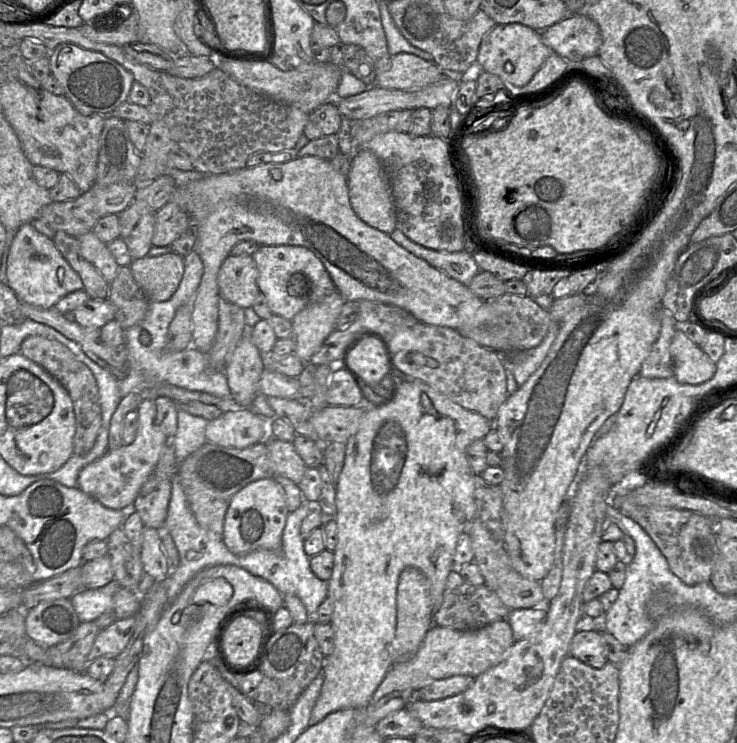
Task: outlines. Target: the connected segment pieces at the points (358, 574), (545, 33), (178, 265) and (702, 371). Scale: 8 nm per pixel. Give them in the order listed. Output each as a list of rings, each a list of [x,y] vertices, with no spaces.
[[[396,372],[394,378],[394,394],[392,398],[378,406],[367,406],[360,421],[357,432],[345,443],[345,460],[339,479],[336,483],[336,523],[337,545],[333,551],[334,565],[332,576],[328,581],[328,597],[334,606],[331,624],[335,631],[335,646],[331,655],[325,656],[322,672],[324,682],[312,709],[309,726],[322,721],[327,715],[338,710],[348,708],[364,708],[367,706],[375,691],[383,681],[389,669],[395,664],[395,637],[397,626],[397,587],[399,576],[406,567],[420,569],[430,583],[430,594],[433,604],[433,614],[440,608],[443,602],[443,593],[449,573],[457,568],[454,563],[454,554],[457,541],[461,533],[466,531],[467,525],[477,515],[475,501],[474,475],[467,459],[467,447],[475,440],[484,439],[493,427],[493,421],[481,414],[467,410],[438,391],[436,388],[423,381],[407,378]]]
[[[581,14],[567,15],[539,32],[551,51],[569,64],[579,64],[583,59],[597,55],[602,44],[597,23]]]
[[[175,252],[133,260],[130,269],[135,282],[150,302],[166,301],[177,290],[184,274],[184,258]]]
[[[677,330],[673,337],[670,353],[674,377],[681,384],[702,384],[716,372],[716,364],[681,330]]]

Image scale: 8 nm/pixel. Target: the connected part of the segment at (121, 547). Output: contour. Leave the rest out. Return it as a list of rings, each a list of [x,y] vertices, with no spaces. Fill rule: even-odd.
[[[122,527],[115,529],[105,540],[114,570],[114,579],[133,593],[137,593],[144,572],[141,552],[136,550]]]

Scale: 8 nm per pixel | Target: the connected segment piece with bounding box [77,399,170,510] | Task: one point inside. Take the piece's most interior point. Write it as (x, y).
(115, 479)

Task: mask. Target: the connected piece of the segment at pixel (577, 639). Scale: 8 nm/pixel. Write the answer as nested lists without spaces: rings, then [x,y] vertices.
[[[576,631],[569,654],[593,668],[602,668],[608,662],[602,633],[598,631]]]

